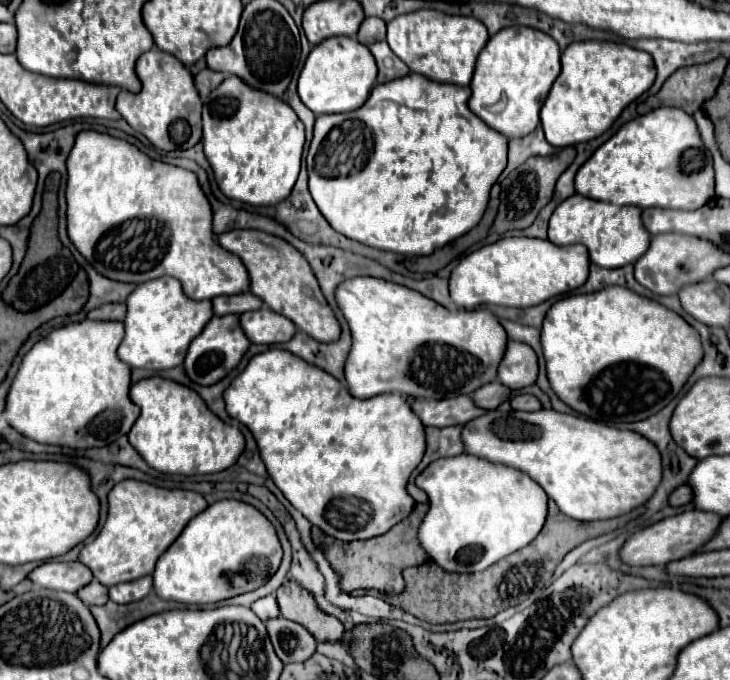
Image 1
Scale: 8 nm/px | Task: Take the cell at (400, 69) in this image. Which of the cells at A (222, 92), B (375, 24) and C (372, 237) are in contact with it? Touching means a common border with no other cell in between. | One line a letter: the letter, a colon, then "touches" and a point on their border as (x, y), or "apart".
A: apart
B: touches (376, 41)
C: touches (393, 80)

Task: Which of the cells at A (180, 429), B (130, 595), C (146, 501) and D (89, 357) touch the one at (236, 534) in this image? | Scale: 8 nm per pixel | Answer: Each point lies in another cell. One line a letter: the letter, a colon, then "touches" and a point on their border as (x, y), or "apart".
A: apart
B: touches (153, 582)
C: touches (176, 538)
D: apart

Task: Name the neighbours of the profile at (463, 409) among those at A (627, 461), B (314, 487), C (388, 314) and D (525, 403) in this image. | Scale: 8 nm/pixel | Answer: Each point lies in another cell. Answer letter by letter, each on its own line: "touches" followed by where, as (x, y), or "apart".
A: touches (476, 417)
B: touches (417, 415)
C: touches (443, 398)
D: apart

